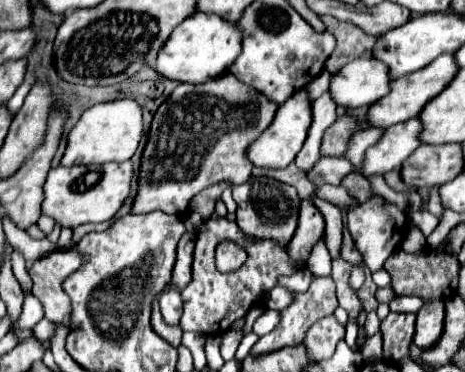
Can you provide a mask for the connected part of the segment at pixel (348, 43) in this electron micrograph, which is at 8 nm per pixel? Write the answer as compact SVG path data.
M337 20L337 30L329 30L329 32L333 32L337 38L337 48L325 62L325 68L331 74L355 58L371 58L371 48L377 38L365 34L359 26Z

